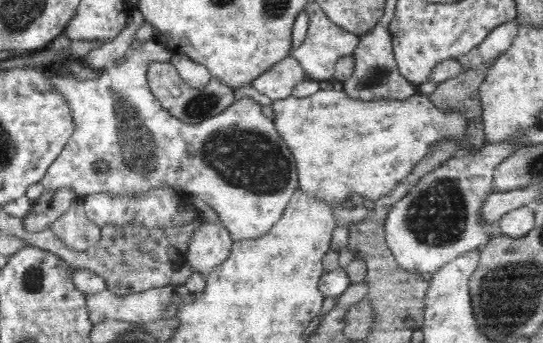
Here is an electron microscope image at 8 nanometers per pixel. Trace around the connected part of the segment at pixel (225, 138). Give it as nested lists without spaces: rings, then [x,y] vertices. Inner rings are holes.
[[[152,39],[135,44],[124,63],[104,69],[102,75],[93,80],[55,74],[52,67],[46,69],[50,82],[64,94],[72,110],[75,129],[63,153],[48,167],[41,181],[43,189],[59,191],[70,188],[81,200],[95,194],[134,196],[166,186],[182,194],[188,203],[190,199],[199,197],[212,207],[233,241],[266,235],[282,217],[290,199],[299,189],[298,169],[288,145],[278,134],[275,122],[262,113],[260,103],[249,97],[235,101],[223,113],[197,125],[172,117],[151,92],[147,80],[148,66],[154,62],[168,62],[172,54],[173,51],[163,43]],[[102,163],[106,163],[106,170],[101,167]]]

